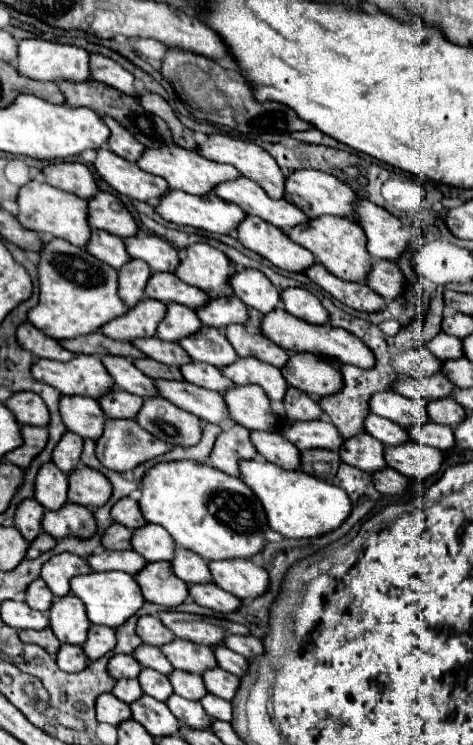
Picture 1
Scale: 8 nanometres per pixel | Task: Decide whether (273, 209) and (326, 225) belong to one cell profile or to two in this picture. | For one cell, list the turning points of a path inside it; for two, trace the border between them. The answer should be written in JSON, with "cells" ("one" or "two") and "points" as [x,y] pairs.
{"cells":"two","points":[[285,231],[289,230],[290,228],[299,226],[300,224],[305,224],[306,222],[308,222],[309,219]]}

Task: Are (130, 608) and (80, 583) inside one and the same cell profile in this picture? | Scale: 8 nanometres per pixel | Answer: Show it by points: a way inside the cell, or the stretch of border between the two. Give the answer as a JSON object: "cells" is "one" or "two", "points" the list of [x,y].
{"cells":"one","points":[[99,600]]}

